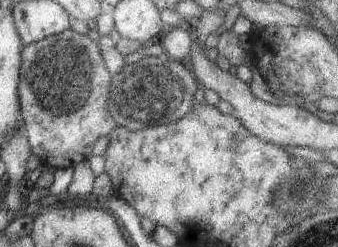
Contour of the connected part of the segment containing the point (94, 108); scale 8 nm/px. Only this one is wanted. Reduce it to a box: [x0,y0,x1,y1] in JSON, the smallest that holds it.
[18,28,117,170]

